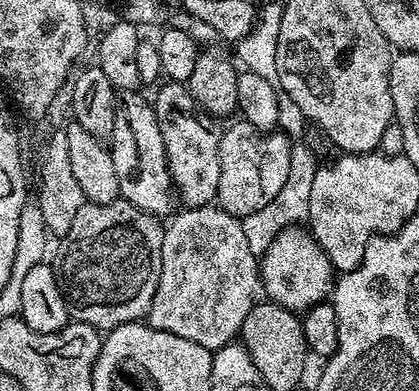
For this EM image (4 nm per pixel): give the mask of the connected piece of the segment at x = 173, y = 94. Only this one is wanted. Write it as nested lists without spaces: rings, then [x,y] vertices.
[[[165,81],[156,88],[156,91],[157,99],[155,98],[153,103],[153,112],[157,114],[159,129],[163,133],[163,145],[169,162],[169,178],[176,194],[186,208],[212,204],[217,197],[221,173],[219,127],[216,127],[213,124],[216,122],[213,121],[200,123],[197,120],[204,120],[206,113],[197,104],[195,97],[191,97],[186,84]]]

